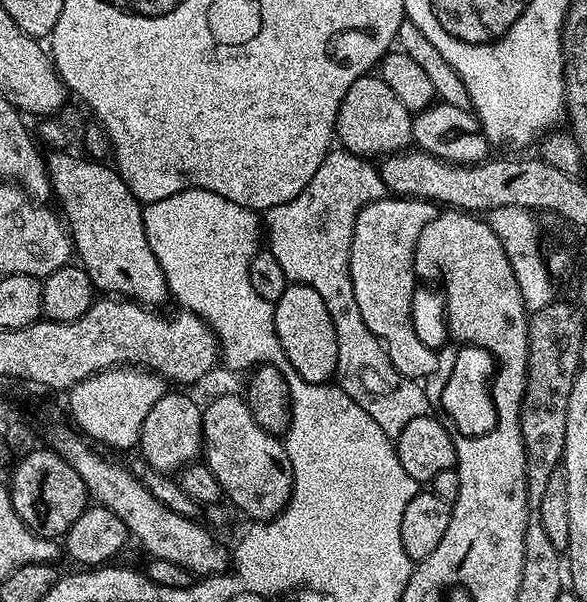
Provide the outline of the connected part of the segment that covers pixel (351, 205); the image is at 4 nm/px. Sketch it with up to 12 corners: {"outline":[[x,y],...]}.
{"outline":[[330,150],[264,212],[268,251],[327,305],[335,376],[396,437],[430,414],[352,288],[353,226],[386,198],[368,158]]}

